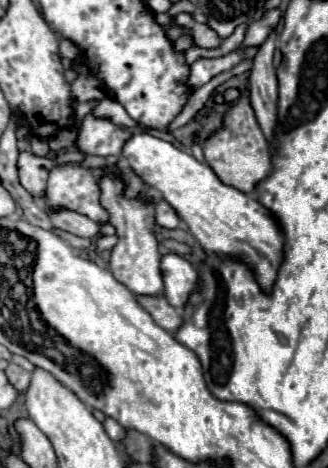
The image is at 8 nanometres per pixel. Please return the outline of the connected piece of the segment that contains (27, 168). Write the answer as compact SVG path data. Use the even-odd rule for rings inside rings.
M31 150L19 152L19 160L17 160L19 180L21 180L23 188L25 188L35 200L39 200L39 196L45 192L47 176L49 176L49 170L51 170L53 166L55 166L55 160L51 160L51 158L35 156Z

